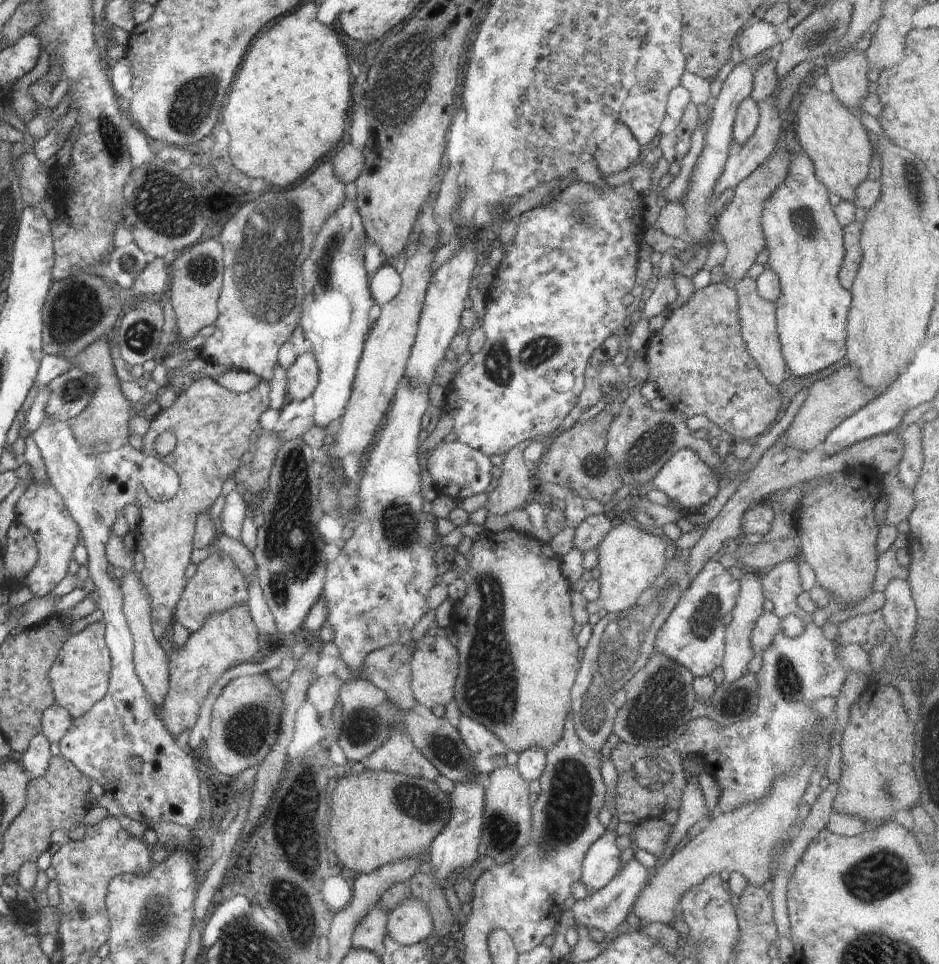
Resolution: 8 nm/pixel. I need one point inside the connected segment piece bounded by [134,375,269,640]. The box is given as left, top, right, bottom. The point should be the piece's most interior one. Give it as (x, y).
(214, 426)

